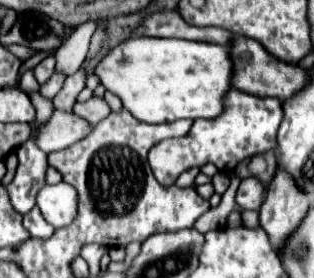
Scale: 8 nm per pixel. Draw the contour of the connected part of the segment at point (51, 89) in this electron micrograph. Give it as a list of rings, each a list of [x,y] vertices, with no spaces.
[[[53,72],[53,76],[49,78],[49,82],[41,86],[41,90],[39,90],[39,92],[41,92],[41,96],[45,96],[45,98],[49,98],[49,100],[51,100],[51,98],[61,90],[63,82],[65,82],[65,76],[61,76],[61,74]]]

